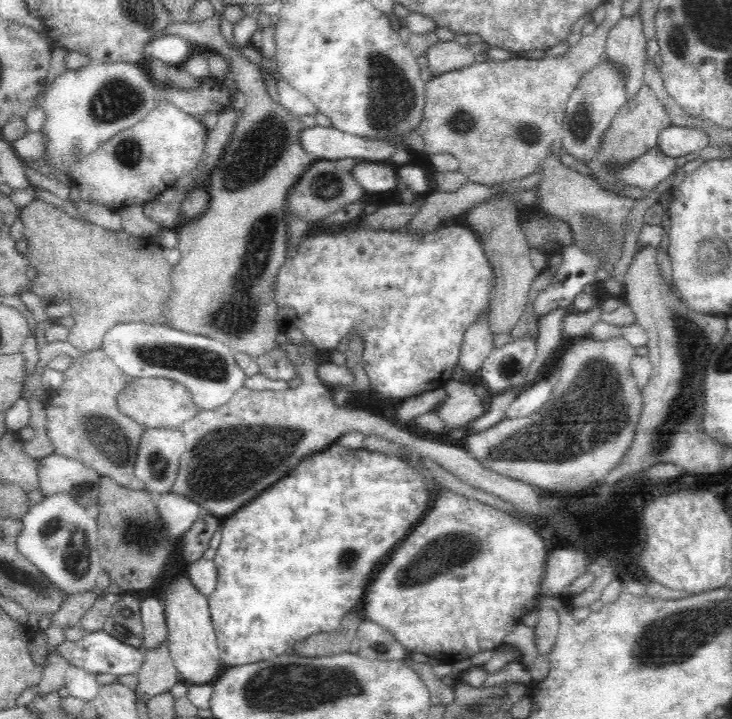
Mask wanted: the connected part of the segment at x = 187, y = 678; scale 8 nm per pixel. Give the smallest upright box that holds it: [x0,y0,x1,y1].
[161,573,222,684]

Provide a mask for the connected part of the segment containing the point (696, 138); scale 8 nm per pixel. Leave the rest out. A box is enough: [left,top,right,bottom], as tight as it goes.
[657,125,709,159]

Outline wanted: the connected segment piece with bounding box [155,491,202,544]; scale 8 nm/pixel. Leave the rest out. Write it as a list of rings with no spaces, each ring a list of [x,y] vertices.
[[[170,491],[156,495],[155,503],[162,517],[162,525],[166,529],[166,537],[176,544],[180,543],[184,533],[202,511],[194,500]]]

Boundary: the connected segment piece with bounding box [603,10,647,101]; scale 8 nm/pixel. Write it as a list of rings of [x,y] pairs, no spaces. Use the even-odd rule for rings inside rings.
[[[640,10],[634,17],[620,19],[610,30],[603,56],[617,64],[625,74],[625,97],[632,100],[645,84],[645,47]]]

